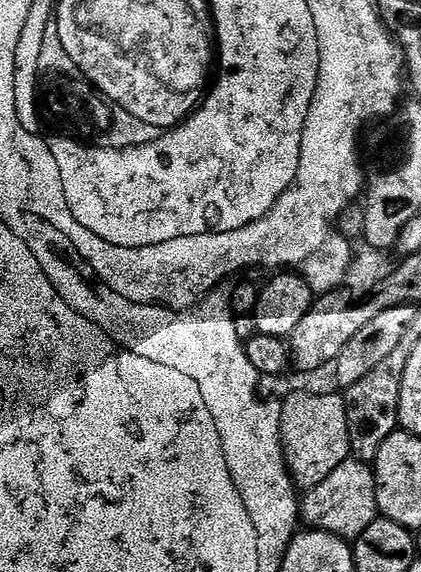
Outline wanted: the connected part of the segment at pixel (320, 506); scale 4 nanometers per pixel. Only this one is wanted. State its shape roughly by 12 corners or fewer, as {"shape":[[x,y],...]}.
{"shape":[[351,456],[300,518],[348,542],[379,517],[375,469]]}

